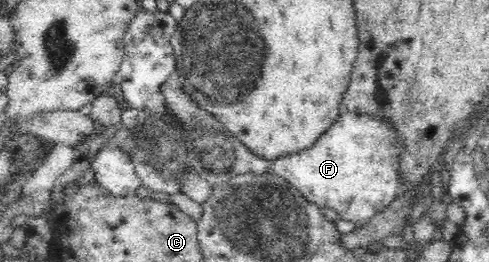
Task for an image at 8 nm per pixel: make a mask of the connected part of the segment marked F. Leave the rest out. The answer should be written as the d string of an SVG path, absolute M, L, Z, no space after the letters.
M343 111L311 146L270 161L270 168L272 172L298 189L310 203L320 209L334 209L342 219L361 226L384 211L398 194L404 193L404 189L401 189L399 185L399 179L402 178L399 177L398 171L400 153L402 153L401 145L399 145L397 133L389 123L369 115L356 115Z

